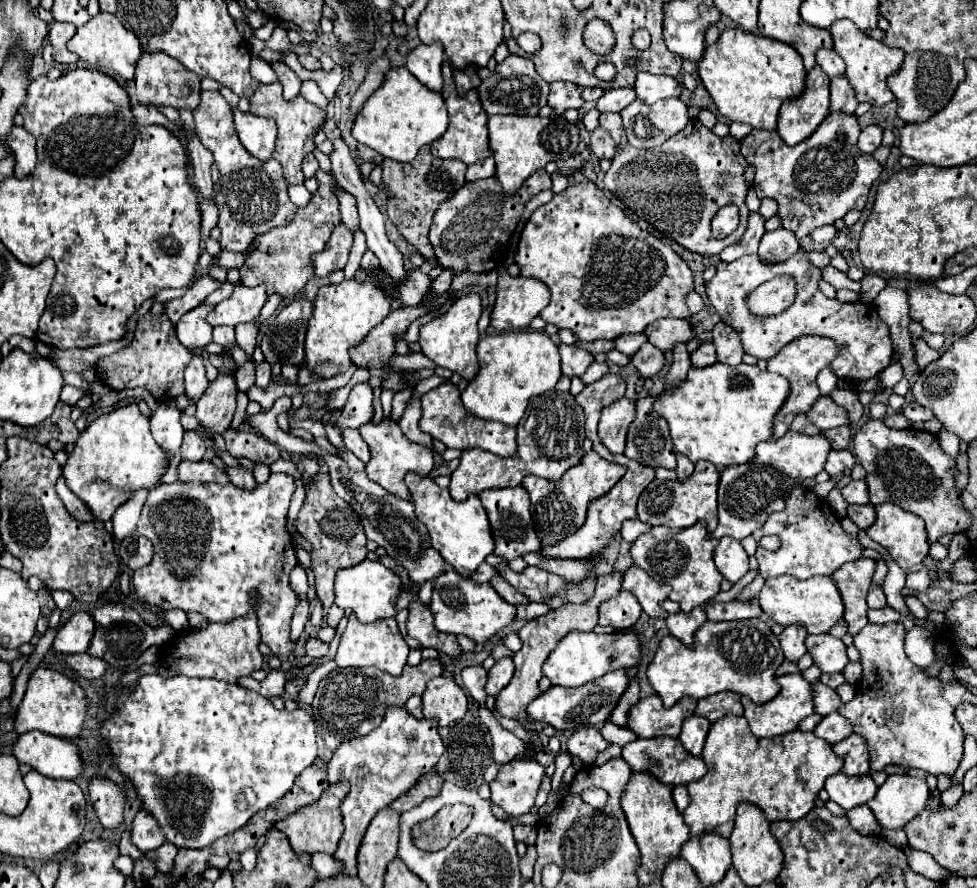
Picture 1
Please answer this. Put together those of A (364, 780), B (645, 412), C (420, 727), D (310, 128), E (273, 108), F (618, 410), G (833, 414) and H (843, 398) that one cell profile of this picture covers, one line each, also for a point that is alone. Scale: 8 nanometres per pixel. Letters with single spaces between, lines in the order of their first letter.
A C
B
D E
F
G
H

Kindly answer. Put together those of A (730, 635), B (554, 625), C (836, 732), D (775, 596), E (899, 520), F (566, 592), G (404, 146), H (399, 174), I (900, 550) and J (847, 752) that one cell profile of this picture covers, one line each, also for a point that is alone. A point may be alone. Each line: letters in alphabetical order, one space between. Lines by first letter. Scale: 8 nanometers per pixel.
A
B
C
D
E I
F
G
H
J

